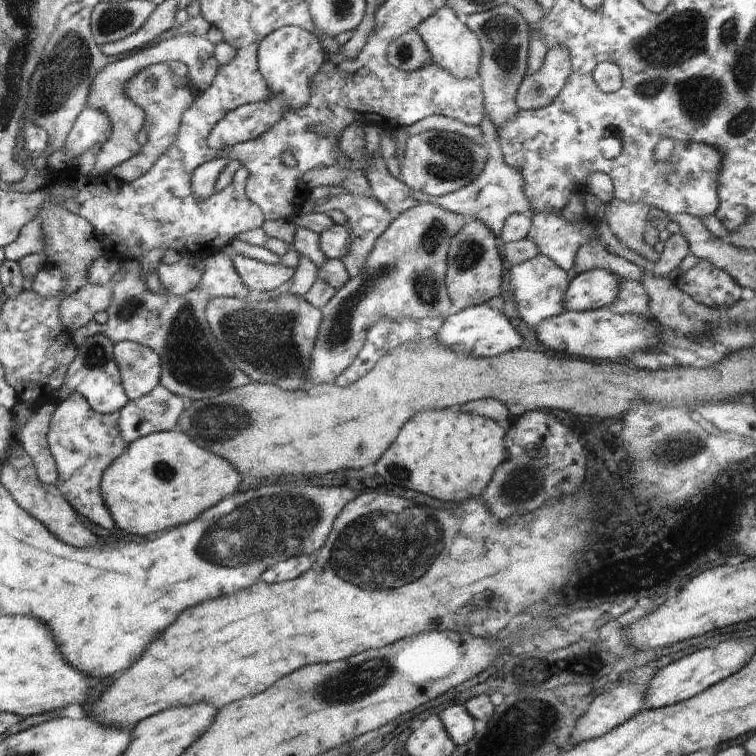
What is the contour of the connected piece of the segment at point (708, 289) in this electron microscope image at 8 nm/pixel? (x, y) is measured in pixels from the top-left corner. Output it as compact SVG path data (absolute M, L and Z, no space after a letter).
M704 259L672 281L692 300L707 307L730 307L742 300L742 287L726 271Z

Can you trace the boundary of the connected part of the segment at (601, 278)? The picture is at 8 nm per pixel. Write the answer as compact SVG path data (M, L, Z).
M606 269L577 273L569 282L563 308L566 311L589 311L608 307L619 293L620 278Z

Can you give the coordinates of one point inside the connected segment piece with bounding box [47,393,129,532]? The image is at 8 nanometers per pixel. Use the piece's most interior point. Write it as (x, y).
(84, 443)

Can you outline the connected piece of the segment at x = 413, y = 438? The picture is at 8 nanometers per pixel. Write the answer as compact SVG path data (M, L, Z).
M460 407L422 411L404 423L396 440L377 460L376 470L392 486L416 490L440 500L459 504L468 499L480 498L496 467L507 457L505 431L505 425L488 417L464 412Z

